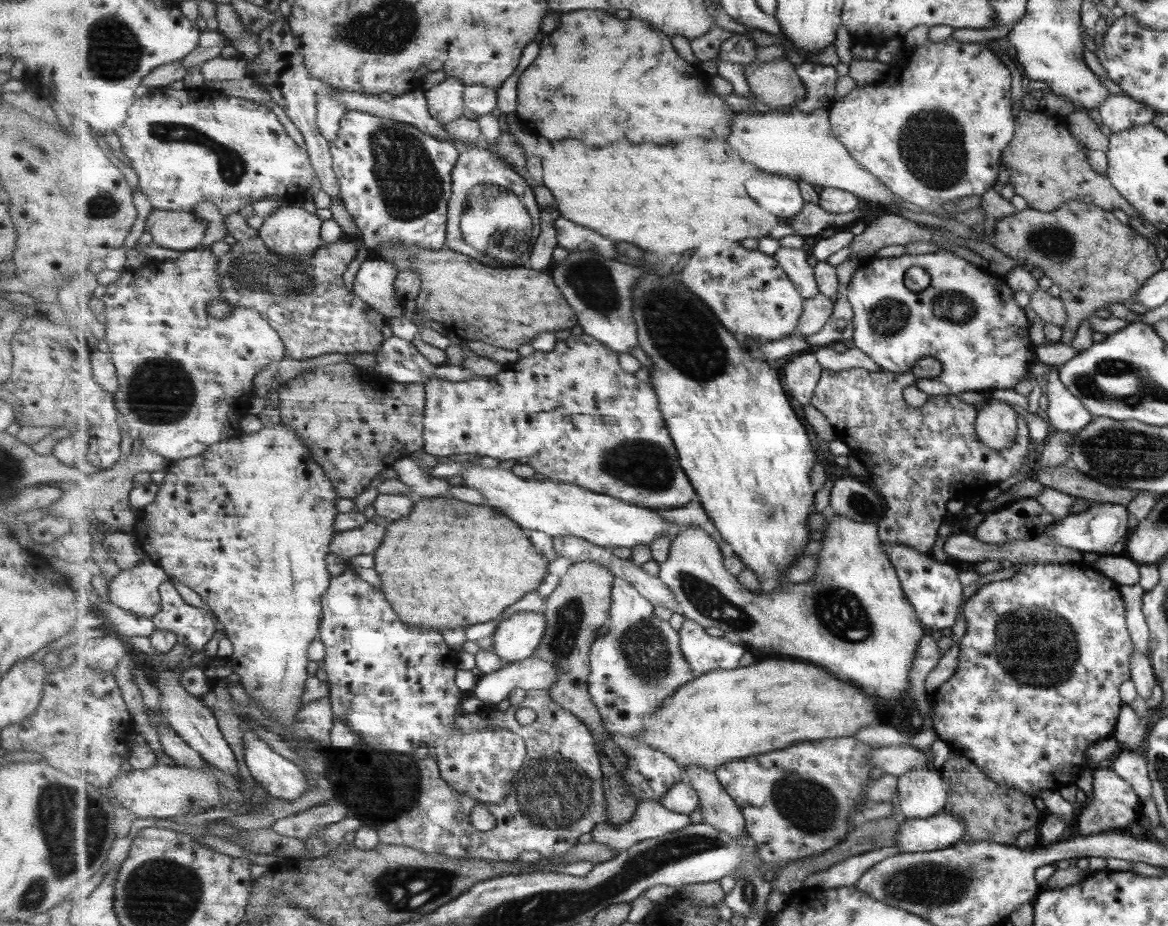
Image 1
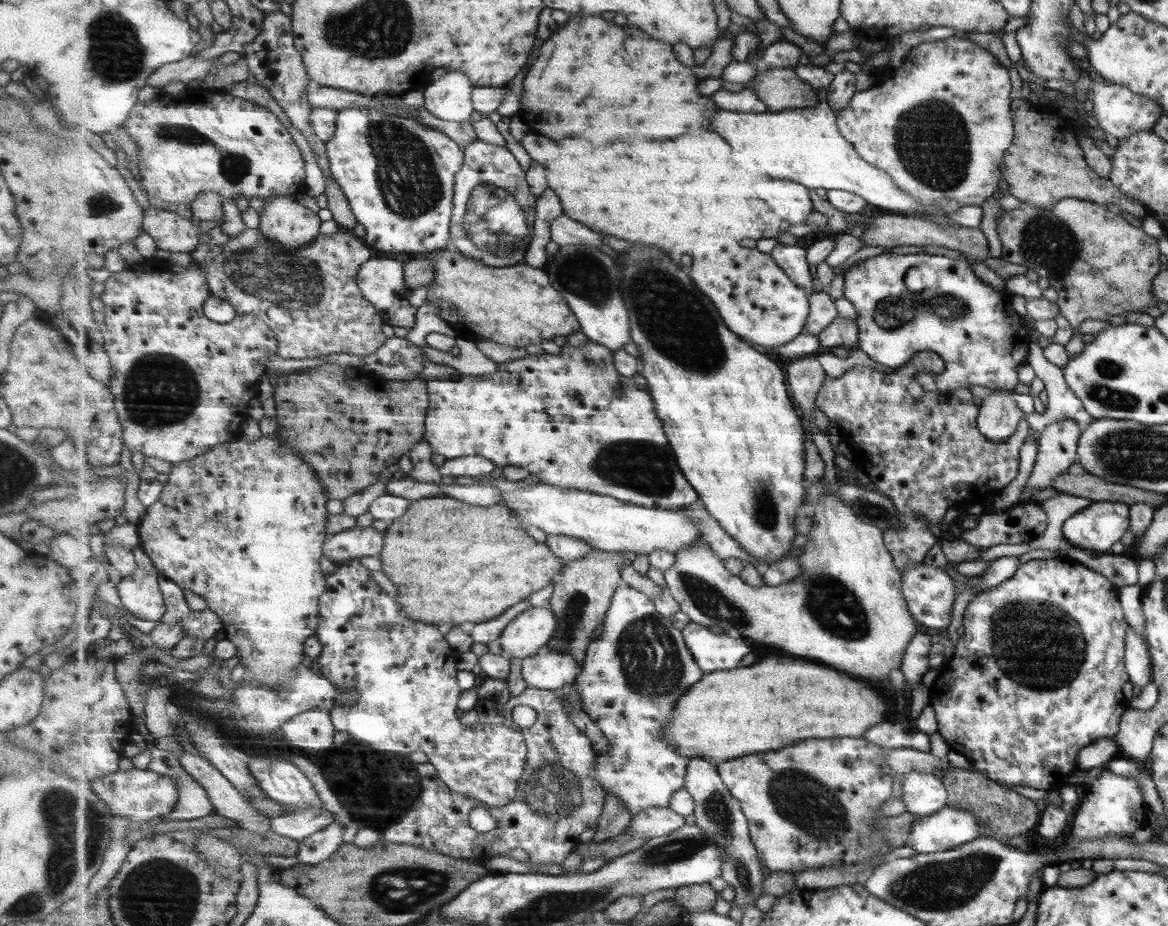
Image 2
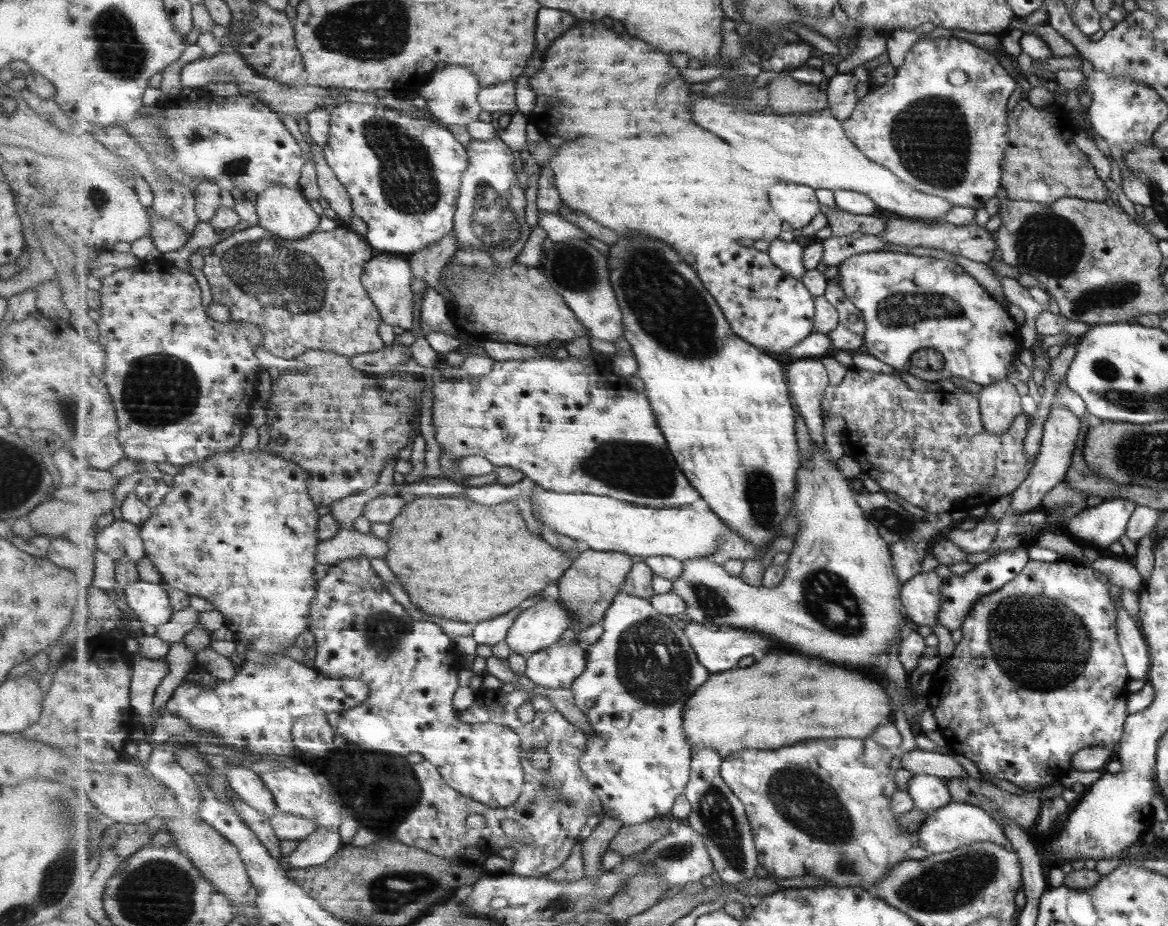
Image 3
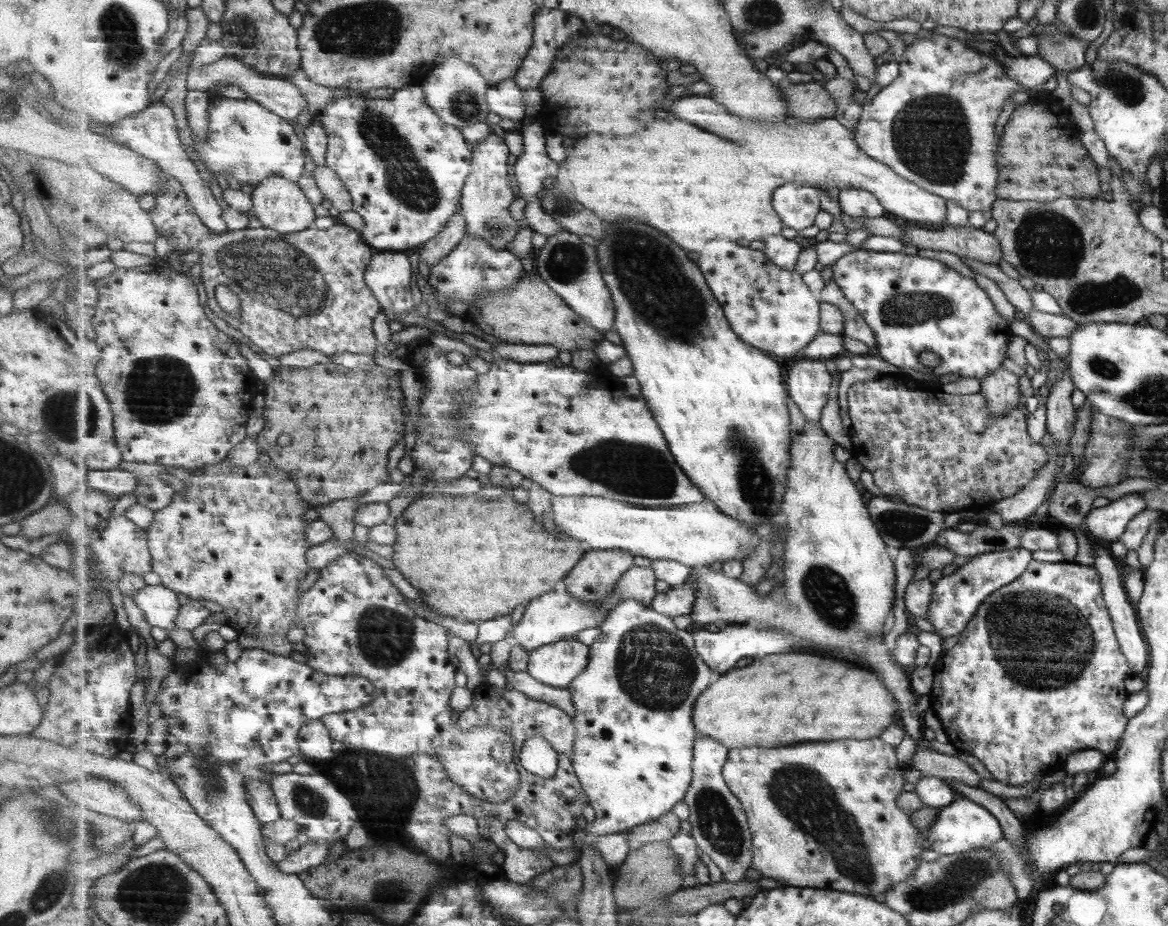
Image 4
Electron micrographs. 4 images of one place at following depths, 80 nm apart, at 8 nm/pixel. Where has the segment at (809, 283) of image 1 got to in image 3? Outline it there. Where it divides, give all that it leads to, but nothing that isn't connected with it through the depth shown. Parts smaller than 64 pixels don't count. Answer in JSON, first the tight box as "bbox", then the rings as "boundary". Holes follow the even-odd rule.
{"bbox":[768,239,808,280],"boundary":[[[779,239],[770,243],[768,253],[772,256],[773,262],[797,280],[803,280],[808,269],[804,263],[805,248],[797,242],[783,242]]]}

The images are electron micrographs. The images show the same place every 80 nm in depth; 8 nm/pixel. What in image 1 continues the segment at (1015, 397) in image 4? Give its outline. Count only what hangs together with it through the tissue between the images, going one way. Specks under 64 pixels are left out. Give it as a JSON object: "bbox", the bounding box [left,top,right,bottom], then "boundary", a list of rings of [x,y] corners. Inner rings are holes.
{"bbox":[975,398,1019,450],"boundary":[[[992,398],[978,408],[975,431],[980,441],[993,450],[1013,446],[1019,415],[1007,403]]]}

